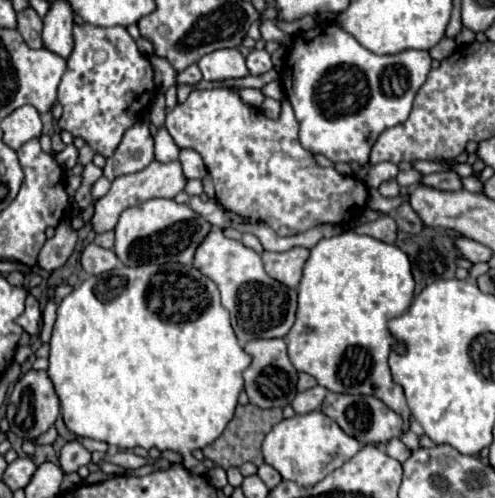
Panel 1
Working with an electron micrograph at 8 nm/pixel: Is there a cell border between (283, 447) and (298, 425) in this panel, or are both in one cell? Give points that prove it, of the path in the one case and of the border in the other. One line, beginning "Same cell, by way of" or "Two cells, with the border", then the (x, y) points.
Same cell, by way of (289, 437)

